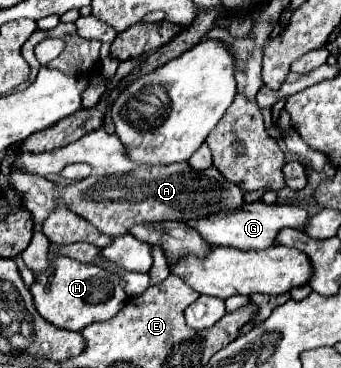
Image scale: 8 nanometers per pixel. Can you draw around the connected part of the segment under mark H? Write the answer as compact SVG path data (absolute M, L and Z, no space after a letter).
M33 233L29 247L21 253L25 265L35 273L35 281L29 287L35 307L43 319L59 329L81 331L95 321L105 321L117 315L125 305L127 295L119 285L117 273L107 273L105 269L89 263L79 263L65 255L51 253L51 241L41 233Z

